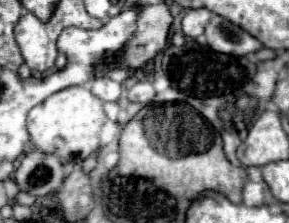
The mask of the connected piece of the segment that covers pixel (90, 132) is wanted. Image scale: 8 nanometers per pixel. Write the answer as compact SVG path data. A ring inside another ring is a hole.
M72 86L48 96L28 114L30 142L36 150L42 150L44 154L58 154L64 166L80 164L100 146L98 132L106 120L102 104L104 102L84 86Z

